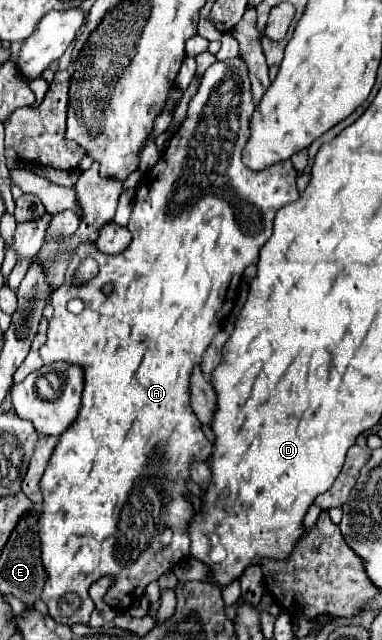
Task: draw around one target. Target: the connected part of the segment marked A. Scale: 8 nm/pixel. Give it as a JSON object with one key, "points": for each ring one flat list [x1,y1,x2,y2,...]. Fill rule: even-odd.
{"points":[[242,57,216,61,204,73,200,89,188,105,188,115,172,135,168,149,136,189,134,209,128,221,132,241,126,251,120,255,104,255,94,243,82,243,66,269,64,285,60,285,50,299,54,317,50,319,48,339,40,347,42,361,54,363,62,359,84,365,80,415,72,427,60,435,40,481,44,495,40,545,42,563,48,573,42,601,48,605,50,617,58,623,88,623,94,611,88,589,100,577,110,575,114,579,104,601,124,611,142,597,144,589,140,587,146,587,170,571,190,553,188,521,194,517,192,501,186,495,190,467,196,461,208,461,212,453,212,443,206,439,190,407,188,383,192,369,202,363,212,337,230,315,244,269,258,261,262,245,272,235,274,215,300,197,292,161,280,161,262,171,250,171,242,163,252,113,254,103,246,61,242,61],[86,257,96,259,100,271,84,285,74,285,76,269],[106,283,114,285,110,295,102,293],[74,297,84,301,80,315,72,315,66,309,66,303],[166,529,172,531,172,543,164,547,160,535]]}

